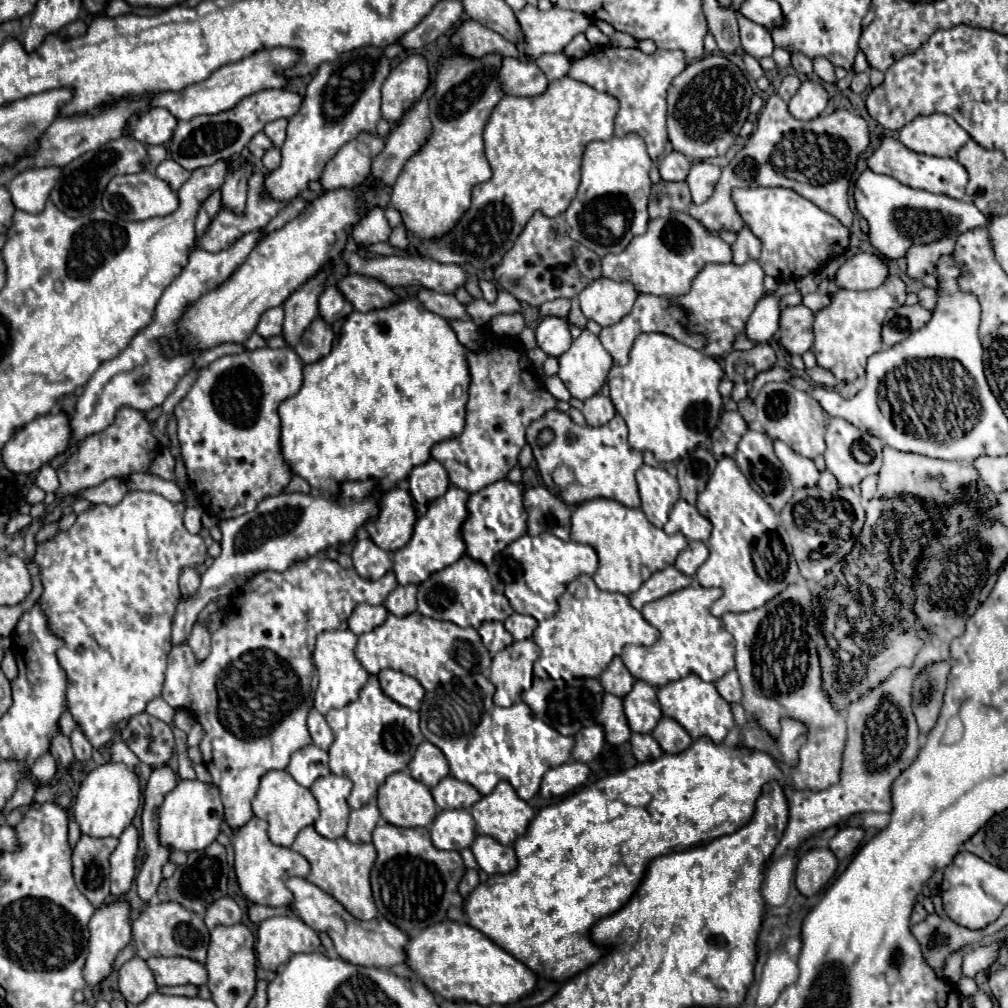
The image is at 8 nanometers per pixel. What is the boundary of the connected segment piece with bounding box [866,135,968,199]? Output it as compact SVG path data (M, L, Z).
M886 135L886 137L880 139L878 147L866 159L866 163L874 173L890 175L890 177L898 179L902 185L908 185L908 187L914 187L914 189L924 189L924 191L930 191L930 193L944 193L952 199L964 199L966 185L968 185L968 173L960 165L958 159L916 153L916 151L910 151L908 147L904 147L898 139Z

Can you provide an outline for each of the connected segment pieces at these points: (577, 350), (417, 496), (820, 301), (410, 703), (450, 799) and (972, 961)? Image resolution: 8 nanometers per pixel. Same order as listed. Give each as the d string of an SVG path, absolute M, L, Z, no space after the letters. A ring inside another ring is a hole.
M584 329L582 335L572 341L572 347L562 353L558 361L558 377L562 379L570 395L580 401L590 399L602 389L612 367L612 357L602 347L598 337L588 329Z
M430 459L424 465L418 465L412 469L408 483L410 483L412 499L420 507L426 507L430 501L446 493L450 481L448 481L446 469L436 459Z
M808 293L808 295L802 297L802 305L806 305L814 313L820 311L822 307L826 307L828 303L830 303L830 299L826 295L822 295L822 293Z
M382 669L378 673L378 679L380 679L380 687L386 693L386 697L390 697L392 701L408 709L414 709L414 711L420 709L424 689L414 677L394 671L394 669Z
M444 777L430 791L440 809L470 809L482 797L472 785L454 777Z
M992 941L988 945L978 945L972 951L964 953L962 959L962 975L976 979L978 973L990 973L992 963L996 963L998 959L998 951L1002 949L1004 941Z

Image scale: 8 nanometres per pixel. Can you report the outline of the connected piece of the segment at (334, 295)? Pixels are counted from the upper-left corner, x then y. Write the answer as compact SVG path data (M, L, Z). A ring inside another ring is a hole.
M328 285L324 289L324 293L320 295L318 311L326 323L334 325L334 323L346 319L354 309L352 309L352 305L348 305L348 301L344 301L344 295L340 293L340 289L336 289L336 285Z

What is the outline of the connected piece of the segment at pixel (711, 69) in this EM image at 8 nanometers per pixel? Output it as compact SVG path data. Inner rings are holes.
M712 53L686 65L672 85L676 89L668 91L668 137L674 151L690 159L724 155L736 141L748 117L750 99L754 97L744 73L724 55Z

